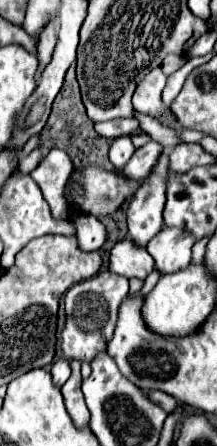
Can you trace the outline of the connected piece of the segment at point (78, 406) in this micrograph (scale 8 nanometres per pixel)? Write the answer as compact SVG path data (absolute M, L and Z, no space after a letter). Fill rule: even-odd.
M70 360L70 364L72 364L72 376L62 386L62 394L64 394L66 408L68 408L74 424L86 426L90 422L90 416L88 416L88 408L86 408L86 402L84 402L84 394L80 390L80 384L82 384L80 360Z

